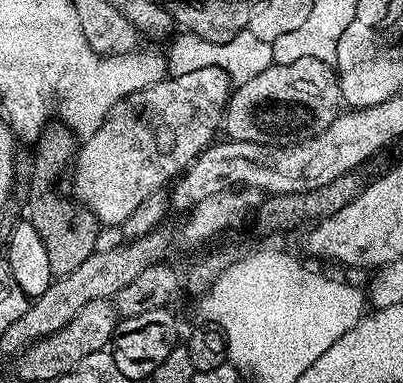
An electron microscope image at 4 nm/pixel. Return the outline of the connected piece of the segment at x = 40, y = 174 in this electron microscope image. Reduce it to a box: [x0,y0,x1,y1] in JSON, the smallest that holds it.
[27,124,103,276]

